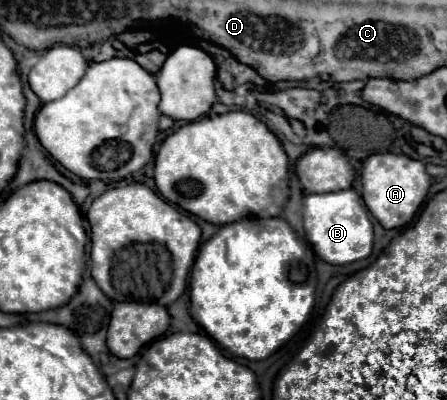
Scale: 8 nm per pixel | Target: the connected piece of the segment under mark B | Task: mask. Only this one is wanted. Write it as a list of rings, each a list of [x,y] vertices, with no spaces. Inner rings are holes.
[[[353,189],[307,195],[303,201],[303,221],[305,221],[305,237],[311,243],[313,251],[323,261],[331,265],[347,265],[353,261],[367,259],[371,255],[373,225],[363,199]]]

